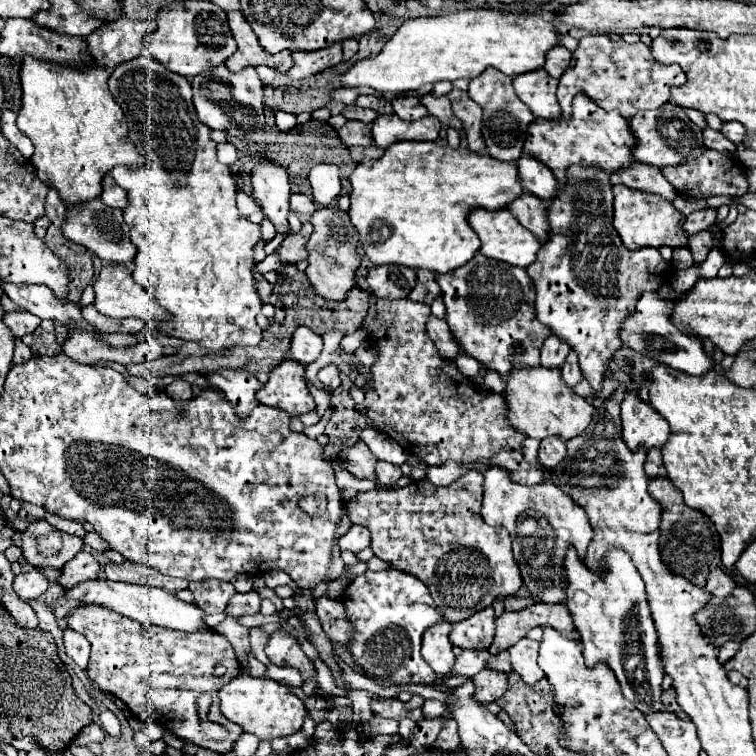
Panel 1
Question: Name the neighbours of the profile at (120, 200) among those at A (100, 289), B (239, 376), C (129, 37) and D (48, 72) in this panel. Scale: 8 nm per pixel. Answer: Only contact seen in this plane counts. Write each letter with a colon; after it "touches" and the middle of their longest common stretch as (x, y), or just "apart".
A: apart
B: apart
C: apart
D: touches (102, 184)

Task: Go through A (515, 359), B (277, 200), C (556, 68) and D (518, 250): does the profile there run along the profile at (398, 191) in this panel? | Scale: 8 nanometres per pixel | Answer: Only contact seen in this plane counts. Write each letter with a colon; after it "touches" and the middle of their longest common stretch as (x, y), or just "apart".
A: touches (459, 266)
B: apart
C: apart
D: touches (473, 228)

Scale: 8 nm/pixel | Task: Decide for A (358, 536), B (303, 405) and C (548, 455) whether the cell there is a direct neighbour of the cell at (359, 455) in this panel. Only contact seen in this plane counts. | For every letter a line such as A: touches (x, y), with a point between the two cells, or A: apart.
A: apart
B: apart
C: apart

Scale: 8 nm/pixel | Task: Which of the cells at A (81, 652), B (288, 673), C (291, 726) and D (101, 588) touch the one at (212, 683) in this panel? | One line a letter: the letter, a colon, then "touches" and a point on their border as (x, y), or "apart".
A: touches (87, 640)
B: apart
C: touches (220, 702)
D: touches (142, 622)

